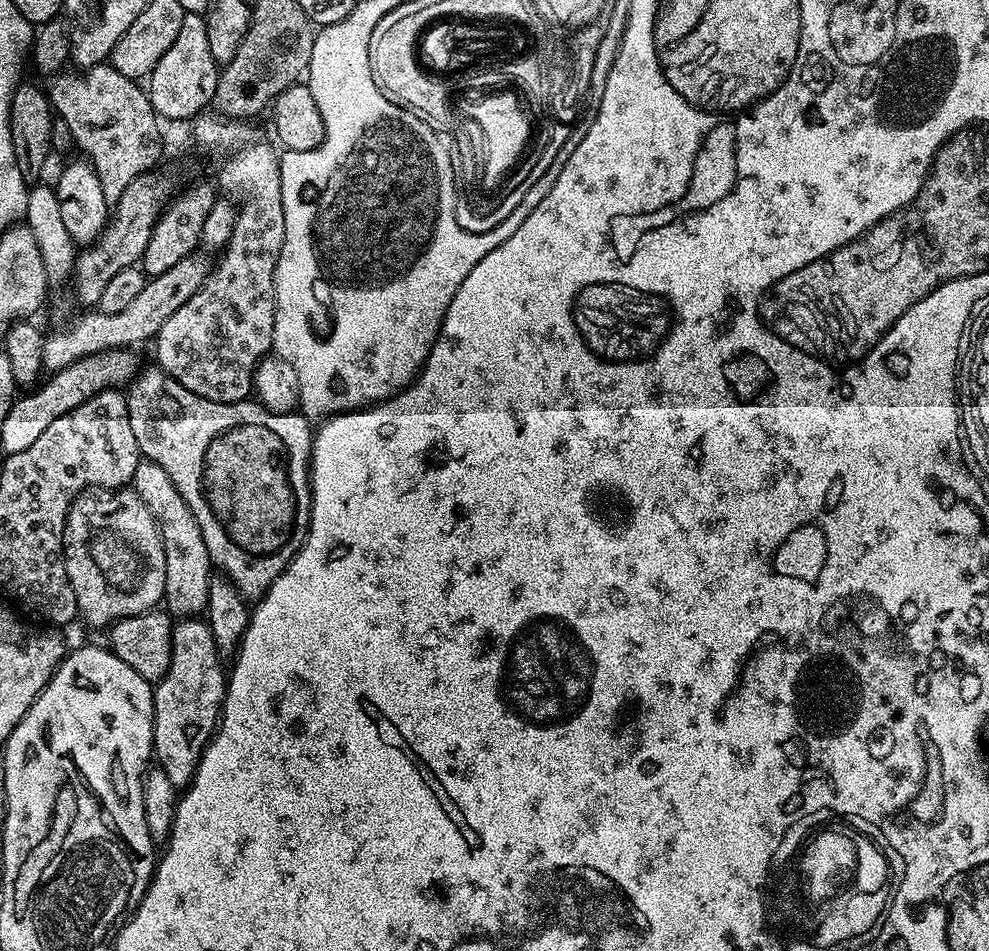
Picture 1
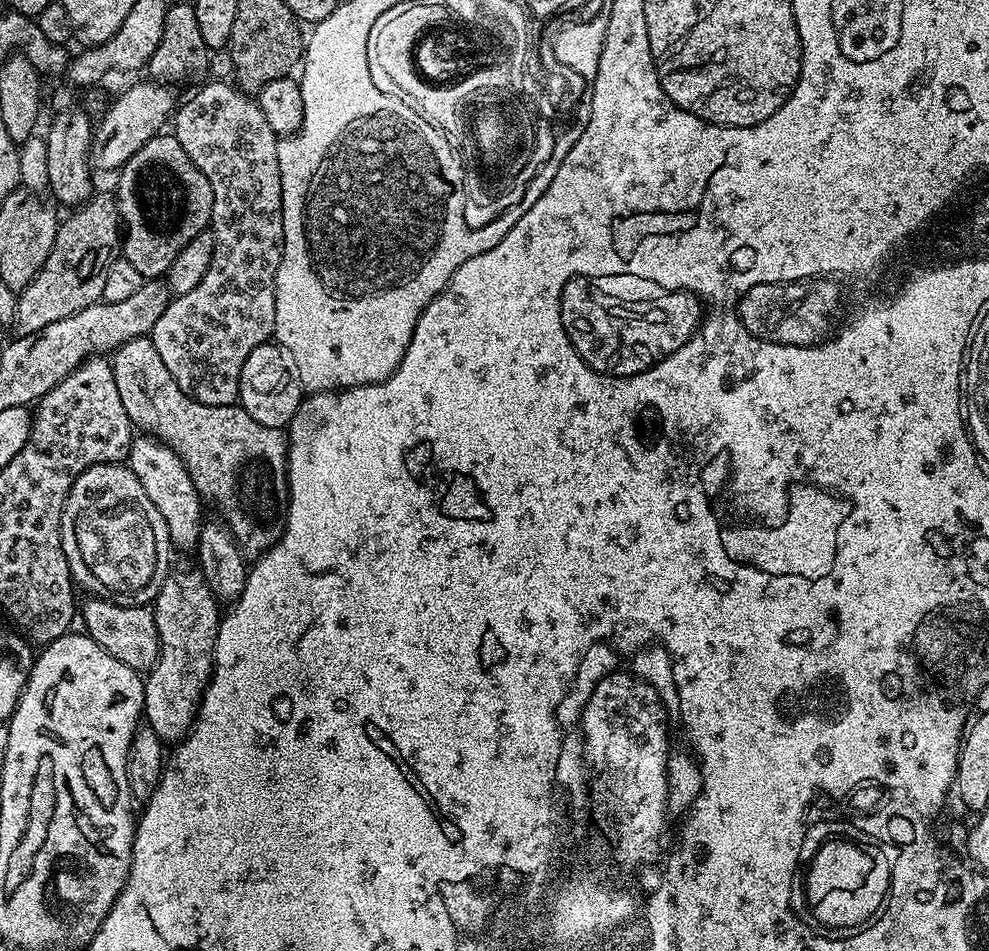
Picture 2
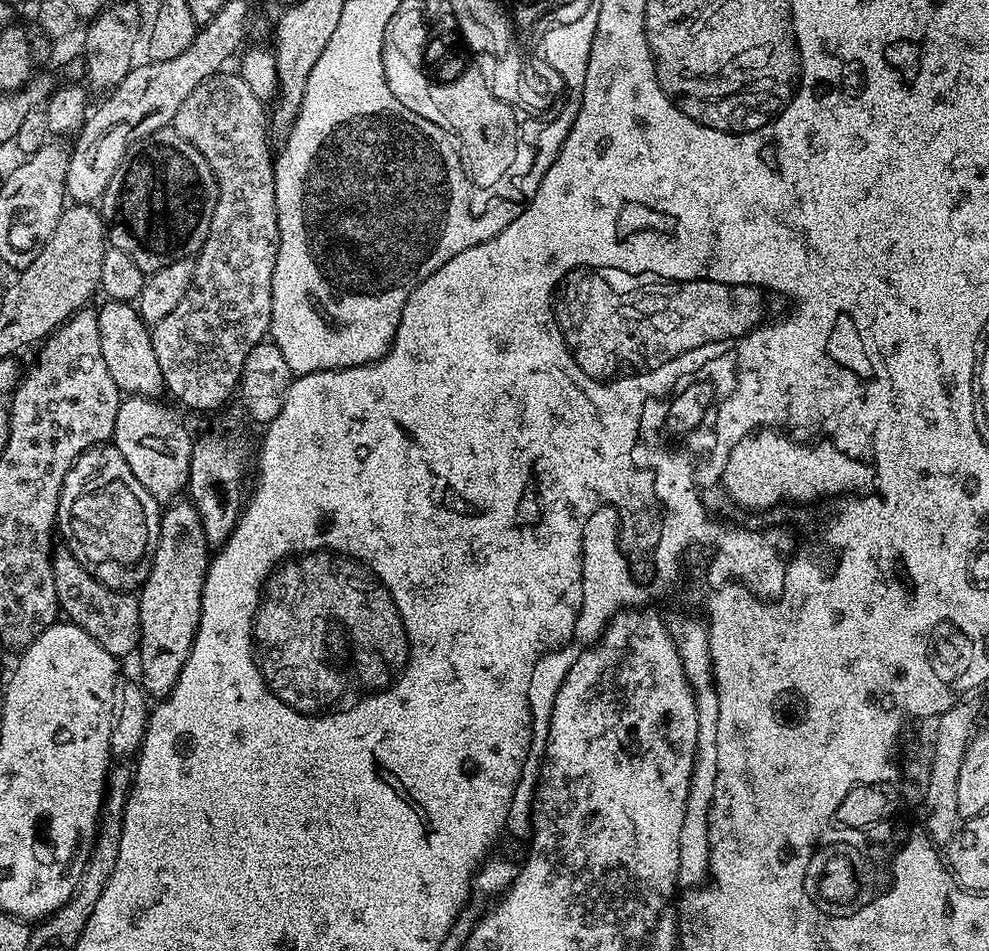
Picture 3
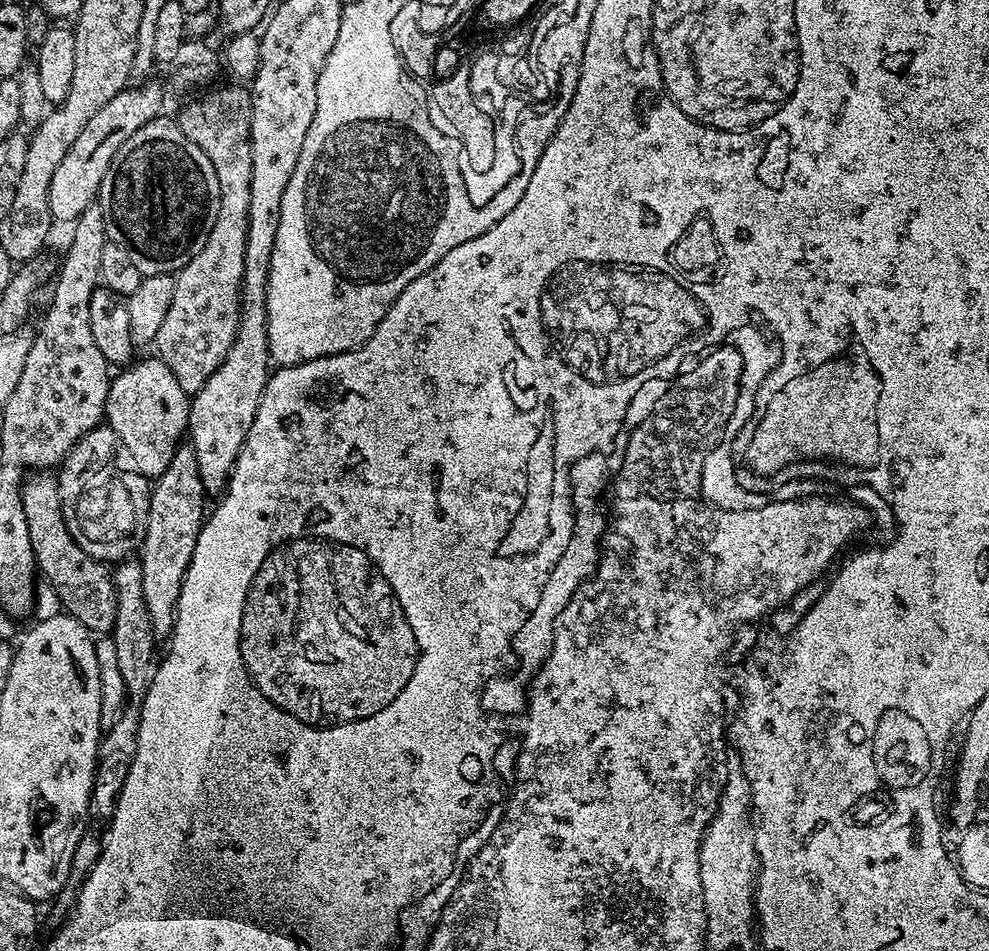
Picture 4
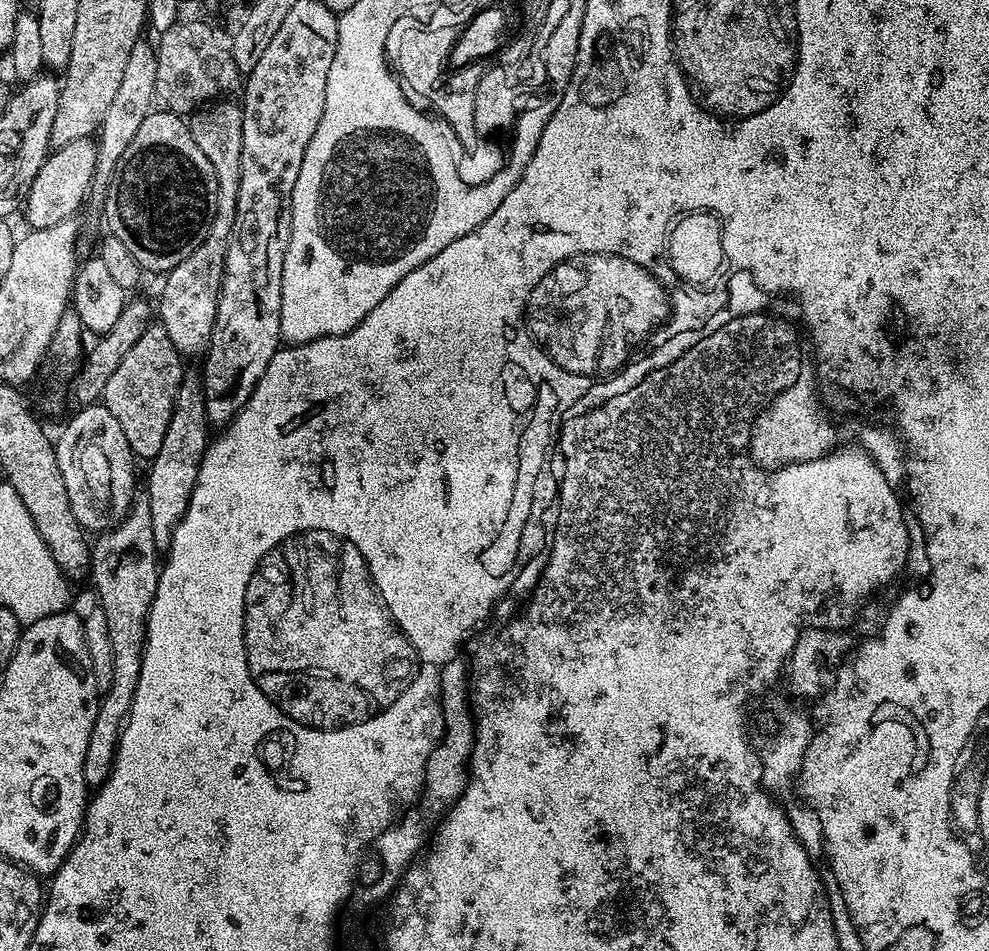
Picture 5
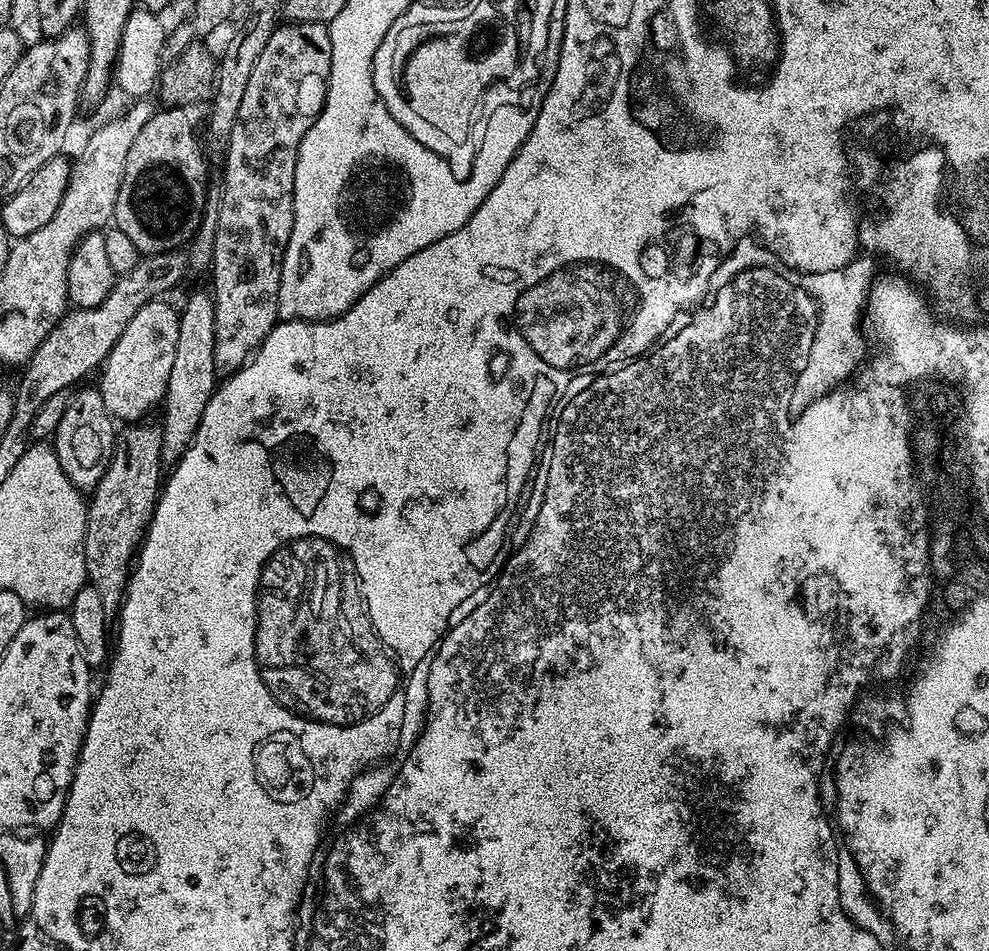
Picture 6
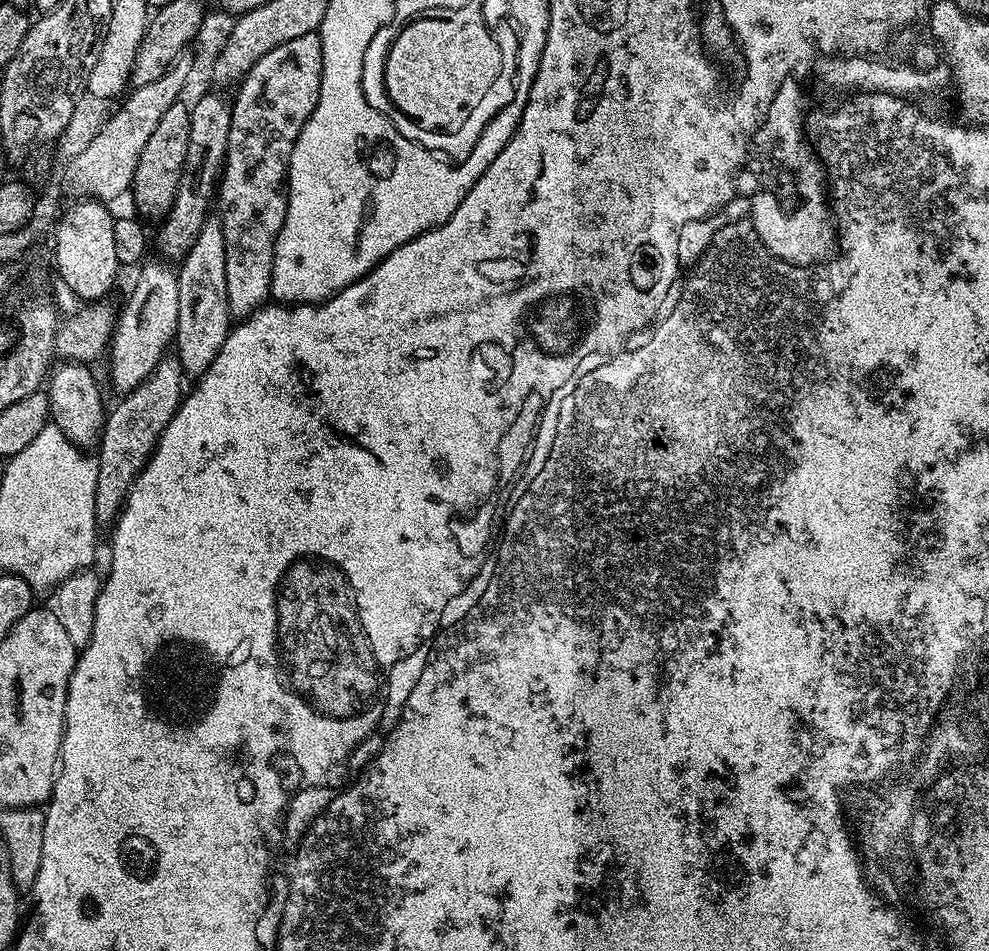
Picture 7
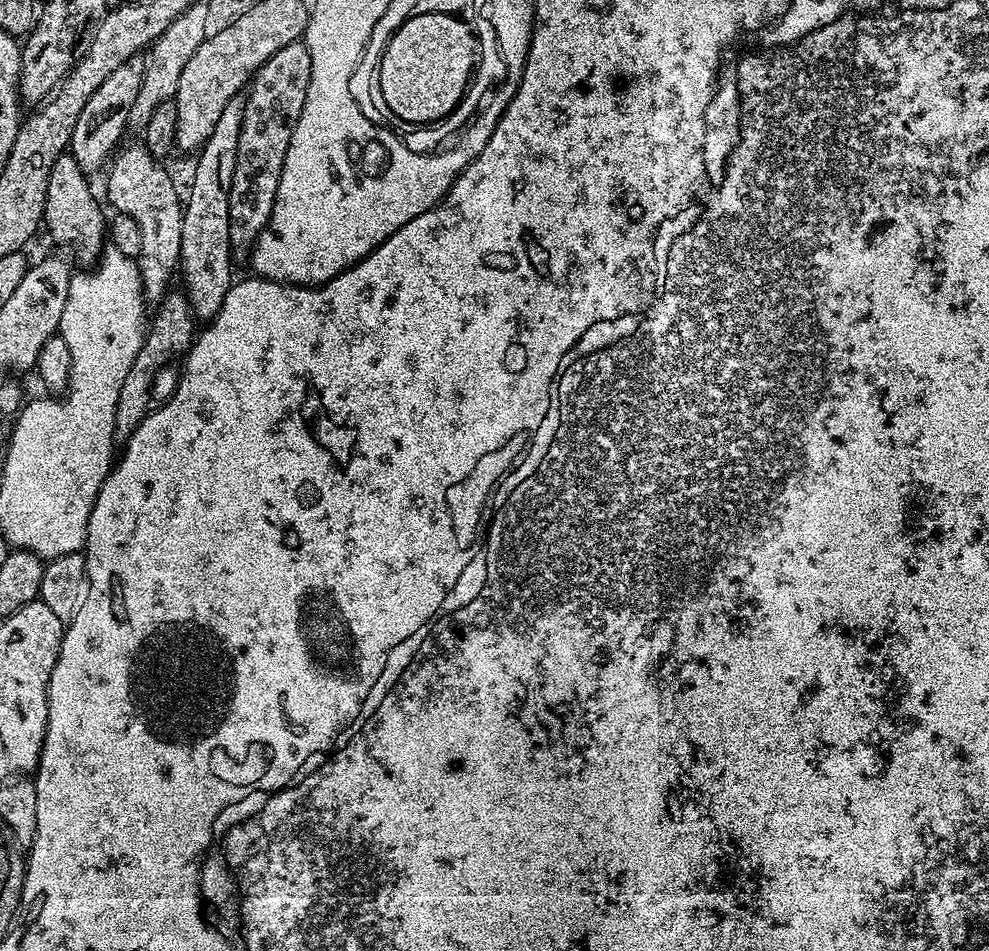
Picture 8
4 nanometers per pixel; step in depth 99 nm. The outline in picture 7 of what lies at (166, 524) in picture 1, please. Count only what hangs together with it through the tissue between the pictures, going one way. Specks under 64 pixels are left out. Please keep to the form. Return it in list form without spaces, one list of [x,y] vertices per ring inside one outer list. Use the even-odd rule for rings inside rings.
[[[149,259],[139,265],[140,273],[132,284],[128,301],[118,312],[116,331],[110,345],[112,354],[112,384],[117,393],[134,390],[158,366],[158,362],[173,347],[178,326],[177,269],[171,263]]]

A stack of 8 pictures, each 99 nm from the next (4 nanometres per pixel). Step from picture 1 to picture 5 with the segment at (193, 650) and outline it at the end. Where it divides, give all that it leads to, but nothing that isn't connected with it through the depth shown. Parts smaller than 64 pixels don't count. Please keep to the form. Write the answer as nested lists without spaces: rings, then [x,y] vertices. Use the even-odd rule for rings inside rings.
[[[185,375],[178,386],[174,406],[170,414],[170,424],[166,426],[166,436],[158,454],[153,456],[148,468],[148,489],[146,495],[150,506],[150,522],[154,532],[157,549],[167,549],[172,542],[172,532],[176,523],[188,509],[192,490],[196,485],[198,470],[202,464],[204,452],[210,443],[210,425],[204,405],[204,385],[199,375]]]

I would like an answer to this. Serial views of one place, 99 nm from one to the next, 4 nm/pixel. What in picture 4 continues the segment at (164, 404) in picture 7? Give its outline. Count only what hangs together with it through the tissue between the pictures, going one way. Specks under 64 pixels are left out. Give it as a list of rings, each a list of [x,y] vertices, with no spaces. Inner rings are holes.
[[[129,558],[119,561],[111,569],[111,574],[116,587],[116,613],[110,635],[116,648],[122,682],[126,682],[128,701],[122,710],[122,718],[118,718],[118,722],[114,726],[107,728],[101,735],[98,746],[88,815],[93,821],[96,819],[101,822],[112,819],[116,803],[122,794],[122,786],[126,782],[126,774],[130,774],[130,766],[134,762],[138,750],[140,707],[144,701],[144,695],[152,685],[158,663],[158,652],[156,656],[158,637],[150,622],[150,610],[146,608],[146,598],[142,592],[142,566],[139,559]]]

